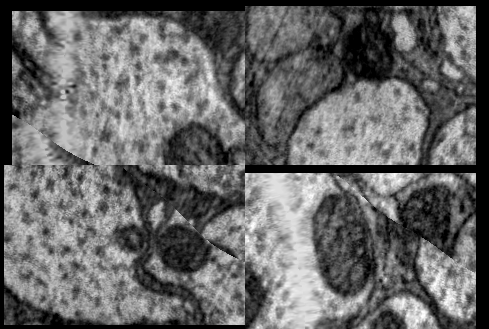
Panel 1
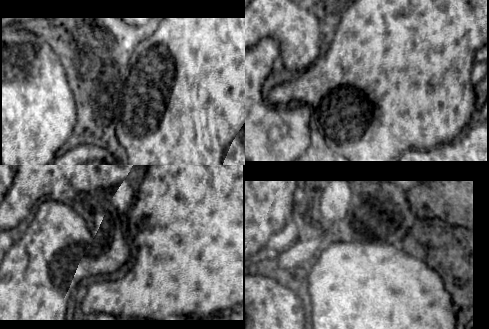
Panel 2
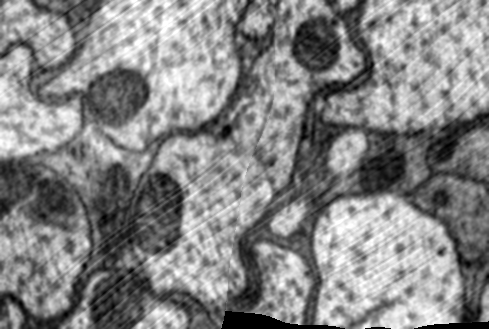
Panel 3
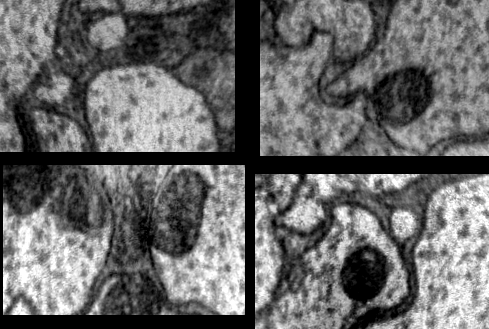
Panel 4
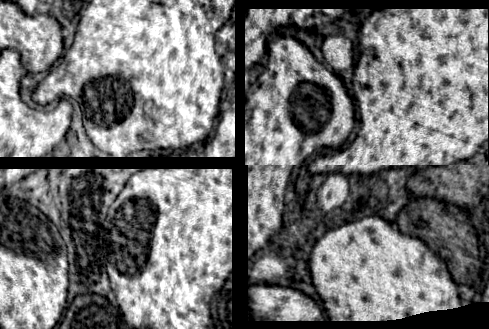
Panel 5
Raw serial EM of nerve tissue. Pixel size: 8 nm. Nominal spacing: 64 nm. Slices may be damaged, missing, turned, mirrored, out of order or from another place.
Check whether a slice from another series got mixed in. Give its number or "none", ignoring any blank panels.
none

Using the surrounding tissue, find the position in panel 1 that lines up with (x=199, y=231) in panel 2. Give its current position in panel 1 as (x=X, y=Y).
(x=79, y=244)

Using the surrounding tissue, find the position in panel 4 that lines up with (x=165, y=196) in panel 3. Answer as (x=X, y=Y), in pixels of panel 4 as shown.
(x=186, y=190)

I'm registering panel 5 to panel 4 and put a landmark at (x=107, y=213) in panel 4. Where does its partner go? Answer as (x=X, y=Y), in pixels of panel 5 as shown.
(x=52, y=235)

